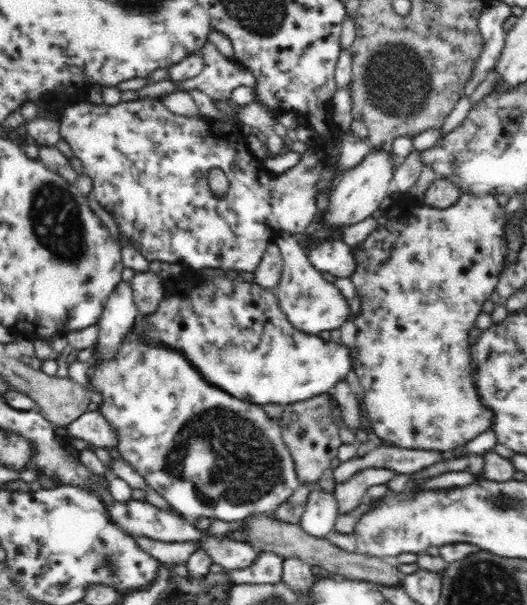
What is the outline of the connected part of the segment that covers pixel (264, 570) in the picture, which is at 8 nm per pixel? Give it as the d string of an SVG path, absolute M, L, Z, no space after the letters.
M260 552L256 562L244 570L228 570L227 573L233 584L270 584L276 585L283 581L283 558L271 552Z

